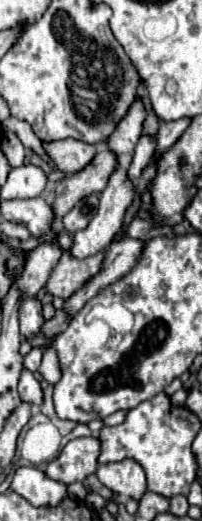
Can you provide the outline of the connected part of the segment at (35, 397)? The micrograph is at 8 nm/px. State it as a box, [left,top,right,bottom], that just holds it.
[18,369,43,405]

